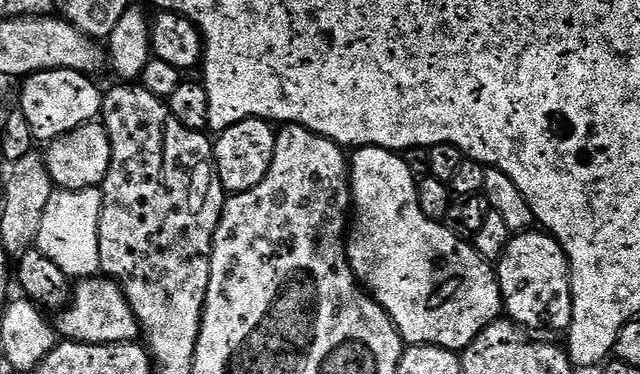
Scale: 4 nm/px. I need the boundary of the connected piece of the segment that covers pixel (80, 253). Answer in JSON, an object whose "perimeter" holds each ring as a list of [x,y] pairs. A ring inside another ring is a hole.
{"perimeter":[[[97,188],[57,189],[50,196],[50,204],[46,204],[46,212],[42,212],[42,228],[36,237],[36,246],[66,272],[69,280],[83,280],[101,273],[98,224],[103,199],[103,193]]]}

